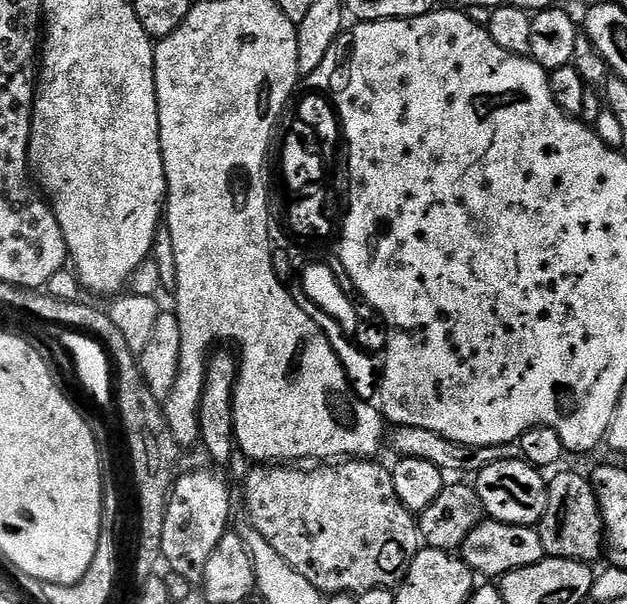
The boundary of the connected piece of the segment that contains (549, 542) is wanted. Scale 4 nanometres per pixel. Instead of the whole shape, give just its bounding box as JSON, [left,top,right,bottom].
[538,473,602,563]

